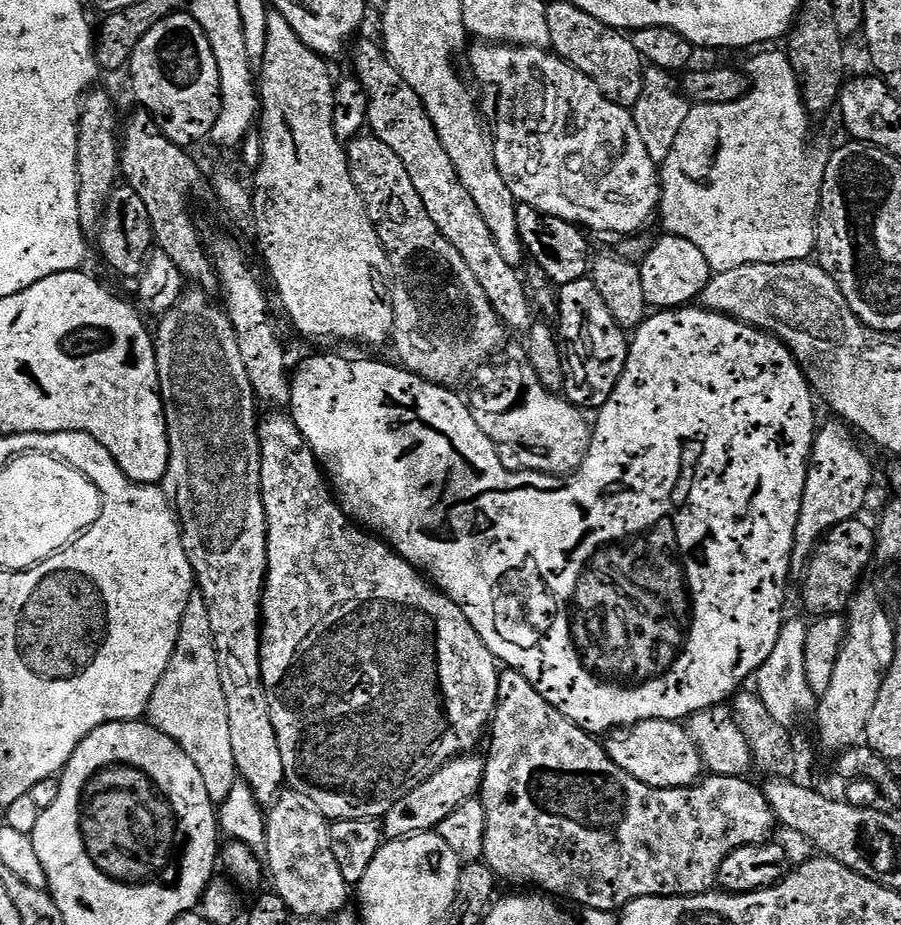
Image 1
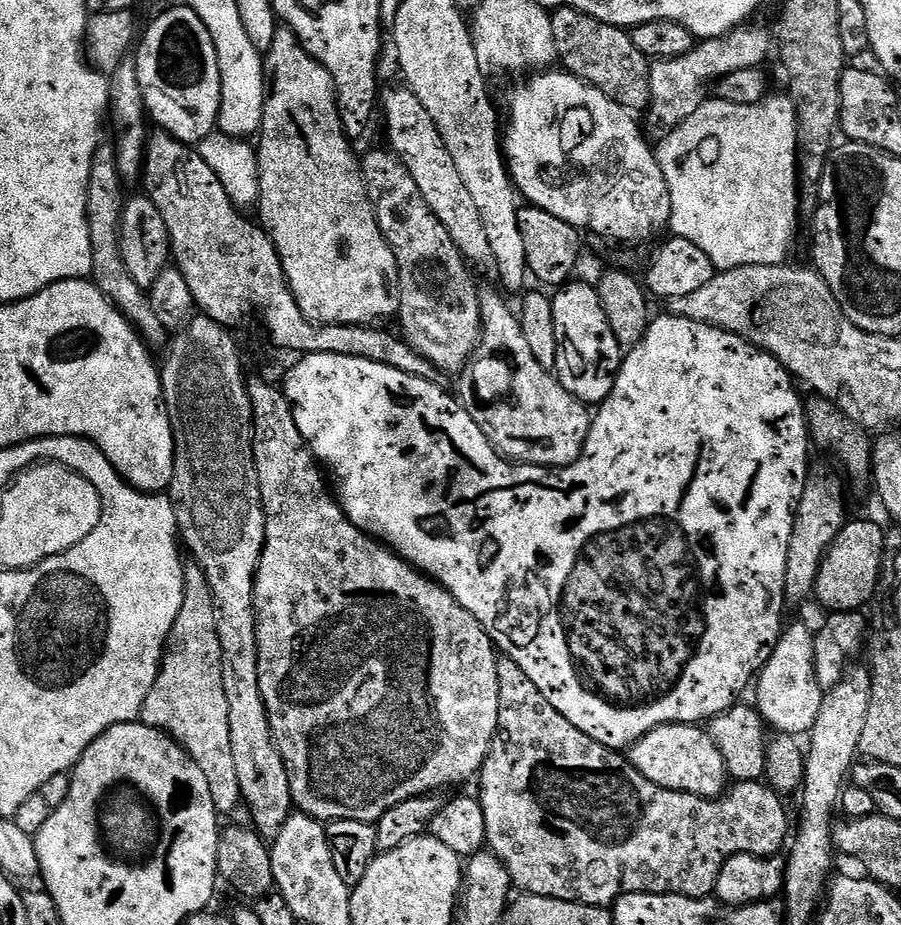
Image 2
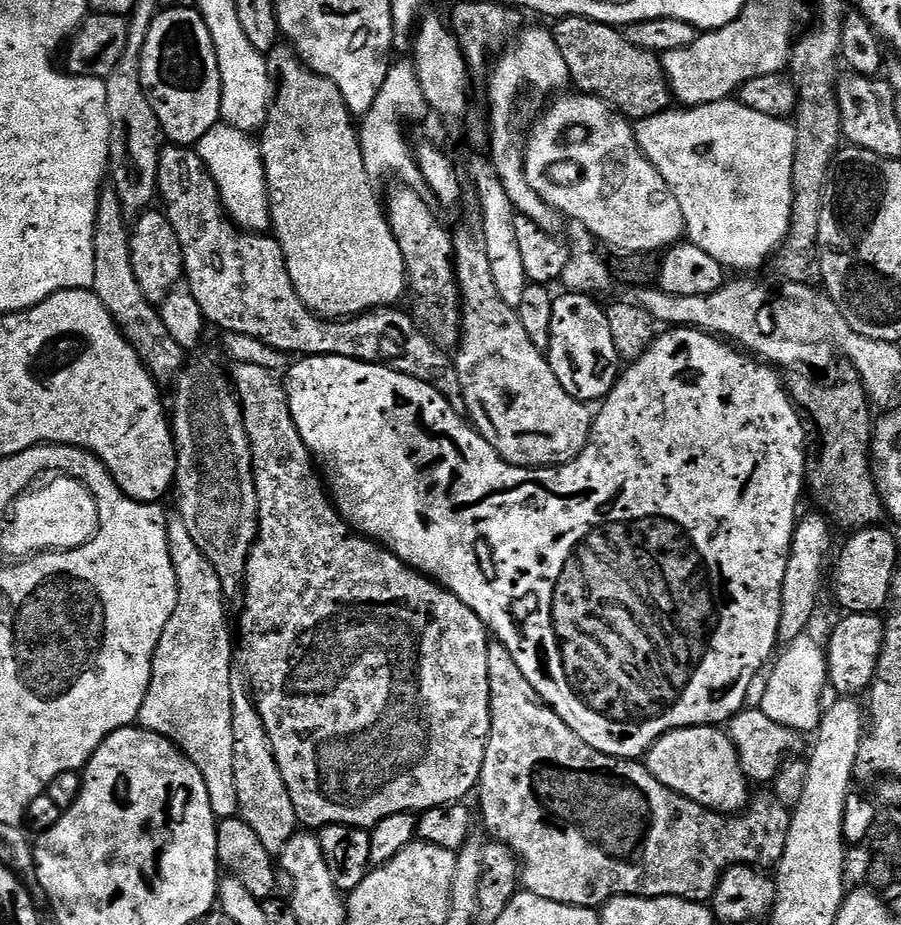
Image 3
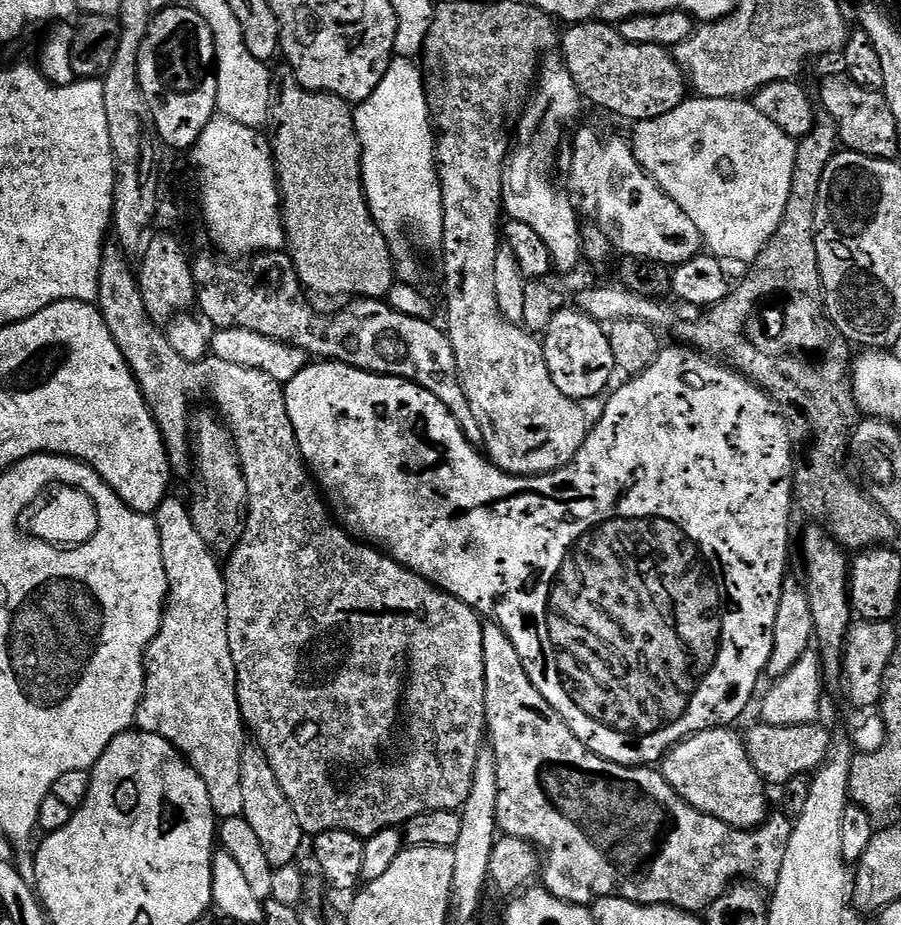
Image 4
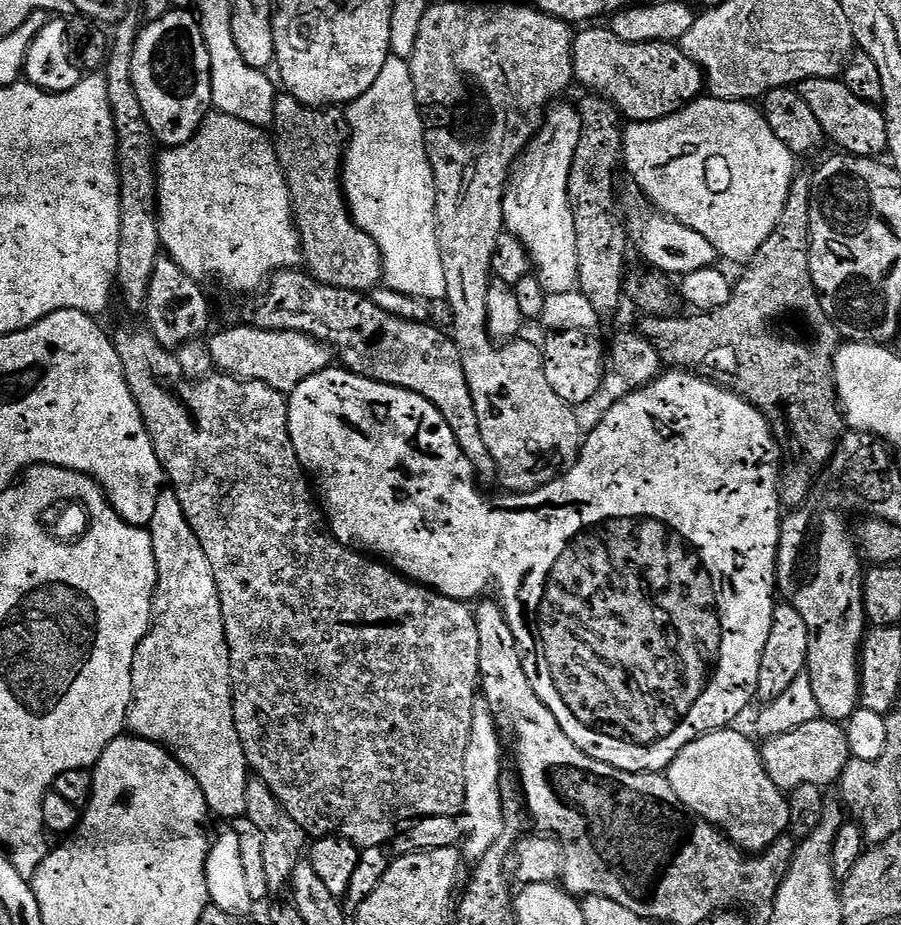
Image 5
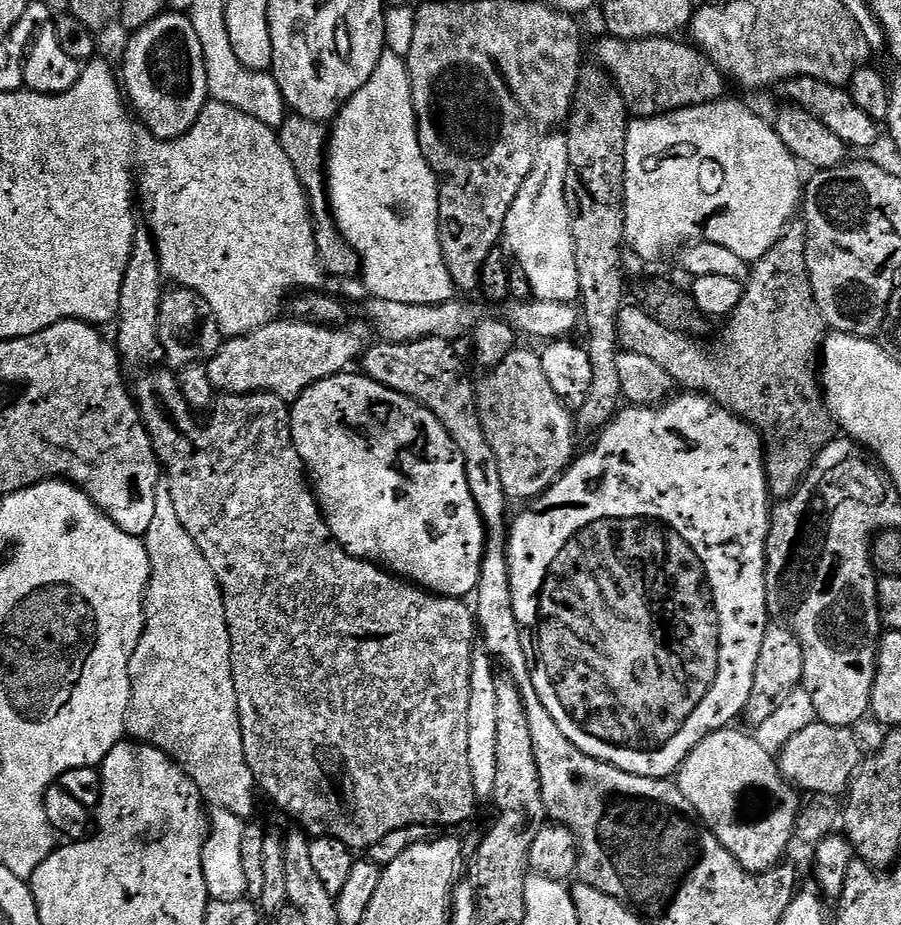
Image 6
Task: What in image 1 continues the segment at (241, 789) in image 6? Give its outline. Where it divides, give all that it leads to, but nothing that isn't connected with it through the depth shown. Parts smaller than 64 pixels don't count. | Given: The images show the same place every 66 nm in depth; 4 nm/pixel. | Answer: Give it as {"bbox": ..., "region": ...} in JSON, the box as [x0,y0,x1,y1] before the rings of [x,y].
{"bbox":[147,594,238,805],"region":[[[194,594],[186,606],[186,614],[182,614],[182,626],[178,630],[178,642],[174,654],[170,658],[170,666],[166,666],[166,674],[154,686],[154,694],[148,703],[147,723],[172,739],[198,766],[198,774],[202,774],[202,783],[206,786],[206,794],[210,794],[213,804],[220,805],[229,797],[230,790],[238,782],[234,749],[230,746],[230,714],[226,714],[226,694],[222,694],[222,678],[218,670],[218,650],[214,646],[214,630],[210,630],[210,610],[203,596]]]}

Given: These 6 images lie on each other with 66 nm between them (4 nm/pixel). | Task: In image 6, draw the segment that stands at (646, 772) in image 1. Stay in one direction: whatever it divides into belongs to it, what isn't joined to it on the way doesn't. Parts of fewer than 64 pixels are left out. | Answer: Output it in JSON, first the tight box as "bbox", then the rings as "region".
{"bbox":[674,726,802,874],"region":[[[736,726],[712,732],[701,744],[694,746],[679,772],[675,773],[674,780],[693,813],[747,872],[759,874],[775,869],[785,859],[784,851],[788,843],[793,843],[796,835],[796,818],[802,804],[796,801],[797,789],[780,773],[773,753],[762,750],[762,746],[756,744],[755,735],[748,733],[747,736],[739,732]]]}

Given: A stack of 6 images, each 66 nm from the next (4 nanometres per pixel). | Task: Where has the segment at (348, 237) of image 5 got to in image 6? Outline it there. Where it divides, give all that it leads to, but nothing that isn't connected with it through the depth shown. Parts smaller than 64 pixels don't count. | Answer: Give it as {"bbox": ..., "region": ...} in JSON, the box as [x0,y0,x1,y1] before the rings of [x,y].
{"bbox":[278,114,360,277],"region":[[[292,114],[285,119],[284,125],[279,128],[278,139],[282,150],[286,150],[286,158],[290,158],[290,166],[294,166],[294,174],[298,174],[304,192],[308,196],[308,210],[312,213],[312,226],[316,229],[316,249],[325,273],[329,277],[357,275],[360,272],[360,256],[352,249],[350,242],[344,240],[344,235],[336,227],[328,203],[326,157],[330,139],[329,129],[321,121]]]}

